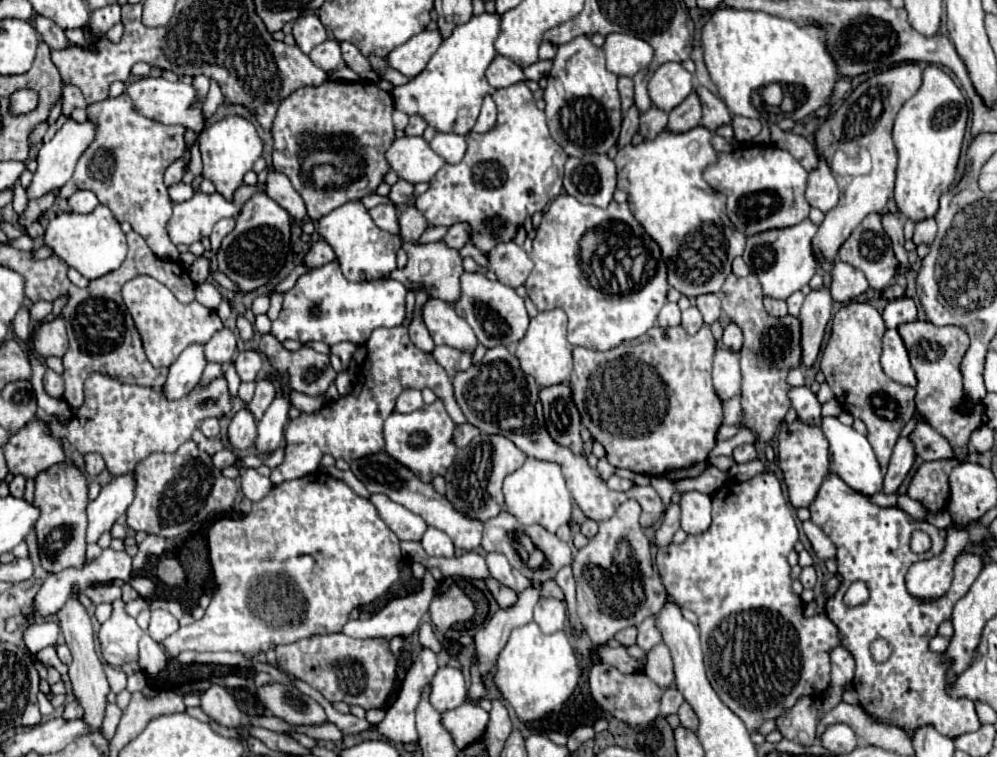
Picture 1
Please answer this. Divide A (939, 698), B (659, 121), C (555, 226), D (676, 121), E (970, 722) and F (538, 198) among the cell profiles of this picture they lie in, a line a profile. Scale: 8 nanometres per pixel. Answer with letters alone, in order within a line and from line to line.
A E
B
C
D
F

